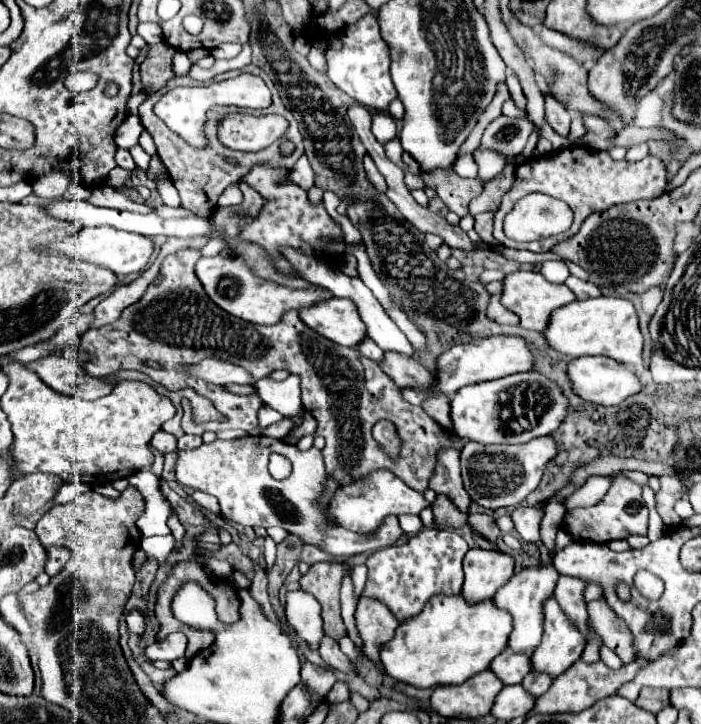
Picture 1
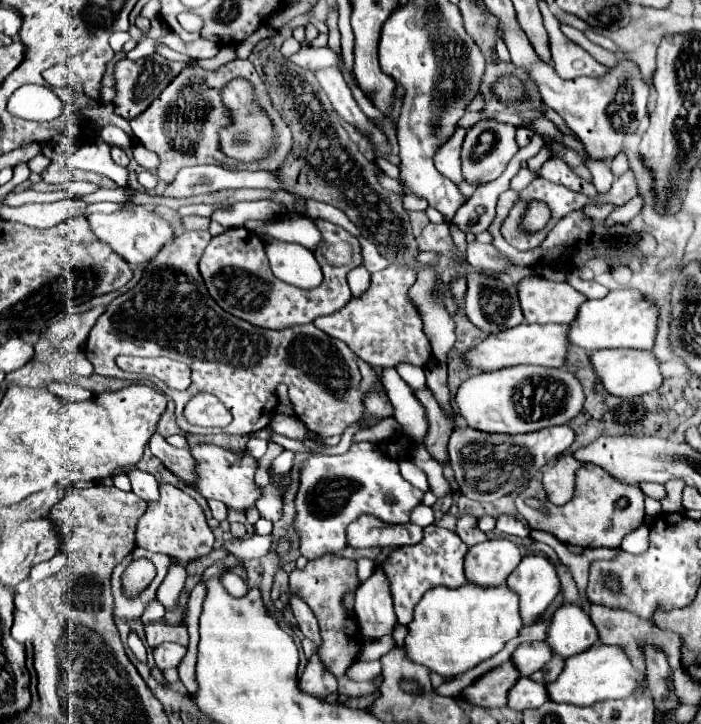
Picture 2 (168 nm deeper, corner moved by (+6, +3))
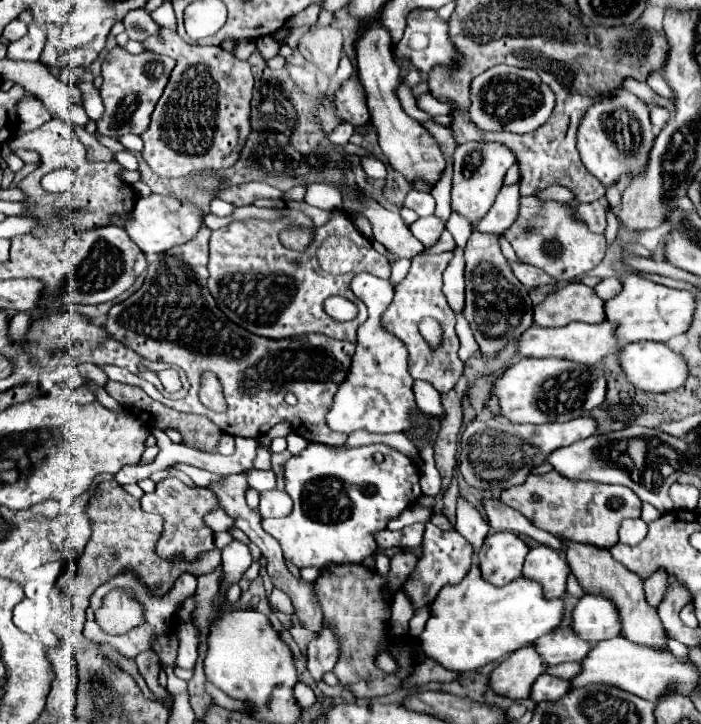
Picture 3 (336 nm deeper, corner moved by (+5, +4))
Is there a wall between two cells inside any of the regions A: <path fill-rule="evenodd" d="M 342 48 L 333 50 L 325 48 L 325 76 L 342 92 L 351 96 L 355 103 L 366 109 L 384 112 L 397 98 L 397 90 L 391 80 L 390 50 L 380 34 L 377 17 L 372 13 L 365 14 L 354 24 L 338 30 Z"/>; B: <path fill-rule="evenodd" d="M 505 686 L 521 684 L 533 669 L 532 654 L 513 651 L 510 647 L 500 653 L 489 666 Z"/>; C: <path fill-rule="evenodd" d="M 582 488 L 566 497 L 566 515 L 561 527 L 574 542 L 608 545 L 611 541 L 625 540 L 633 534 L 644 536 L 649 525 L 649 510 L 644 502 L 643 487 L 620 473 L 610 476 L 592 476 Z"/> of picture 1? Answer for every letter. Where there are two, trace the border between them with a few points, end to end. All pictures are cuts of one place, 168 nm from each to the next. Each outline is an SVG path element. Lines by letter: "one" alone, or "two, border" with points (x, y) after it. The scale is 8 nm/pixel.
A: one
B: one
C: two, border (615, 475), (604, 495), (596, 503), (586, 507), (572, 507), (567, 511)

